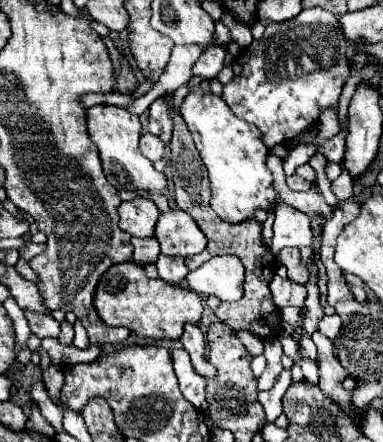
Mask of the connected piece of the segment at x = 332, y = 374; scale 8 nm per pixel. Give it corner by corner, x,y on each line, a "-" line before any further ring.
318,330
312,334
312,340
318,350
318,356
316,356
316,362
320,368
318,386
322,388
322,392
326,392
326,396
334,398
348,412
350,410
350,392
342,388
342,380
346,378
346,372
340,368
340,364
336,362
334,354
332,354
332,350
334,350
332,340

